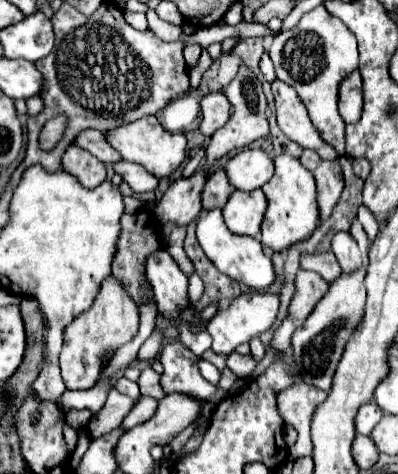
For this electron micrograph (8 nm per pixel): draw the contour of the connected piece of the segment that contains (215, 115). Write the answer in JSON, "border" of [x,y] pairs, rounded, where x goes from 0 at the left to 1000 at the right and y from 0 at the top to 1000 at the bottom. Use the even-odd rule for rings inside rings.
{"border":[[[533,194],[518,198],[503,215],[508,224],[508,257],[503,257],[503,278],[513,287],[533,287],[548,270],[558,270],[578,245],[583,245],[583,219],[563,203],[563,194]]]}

